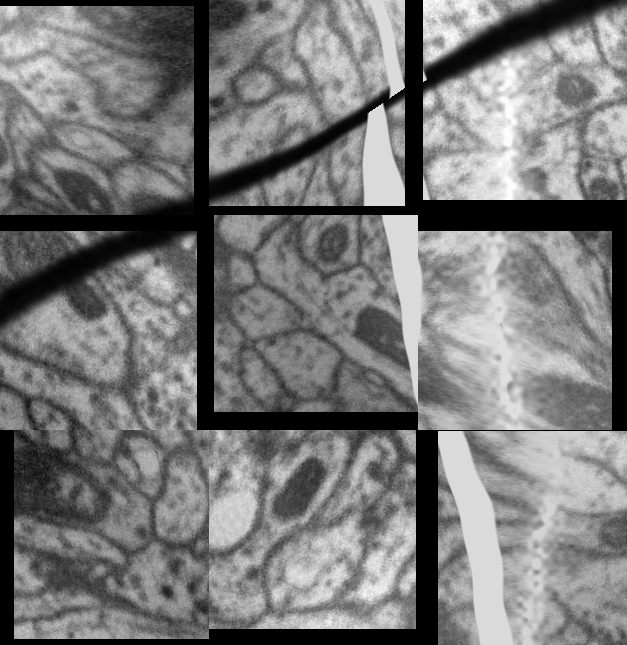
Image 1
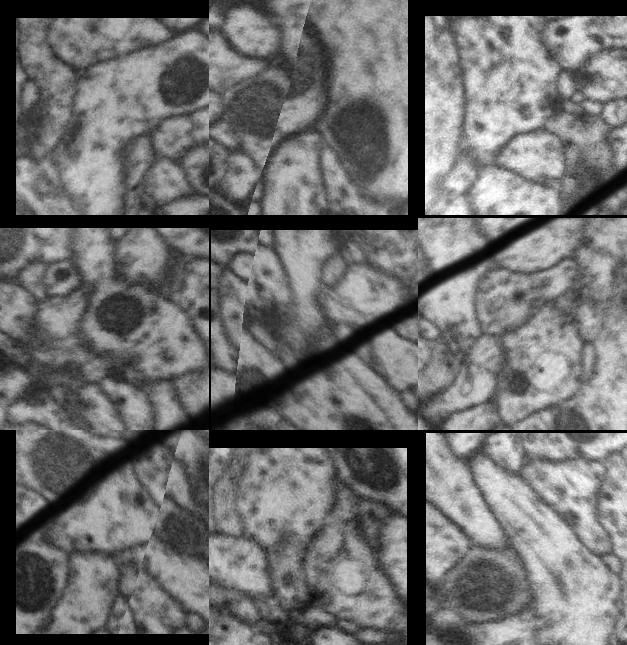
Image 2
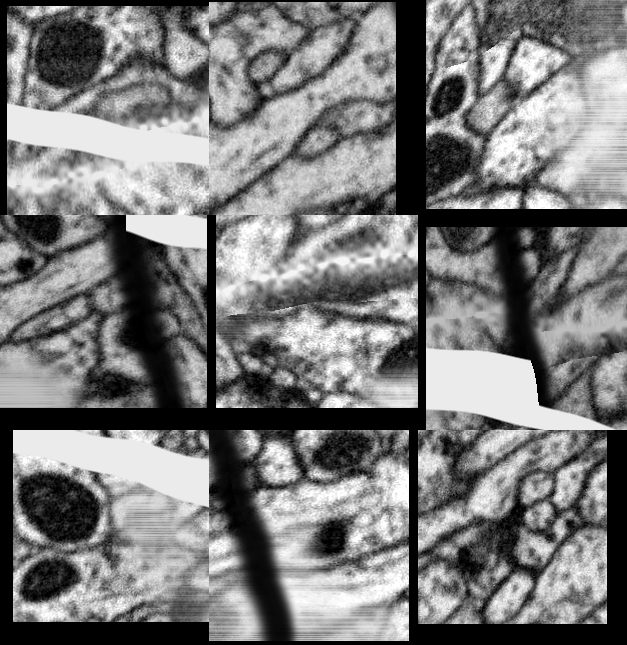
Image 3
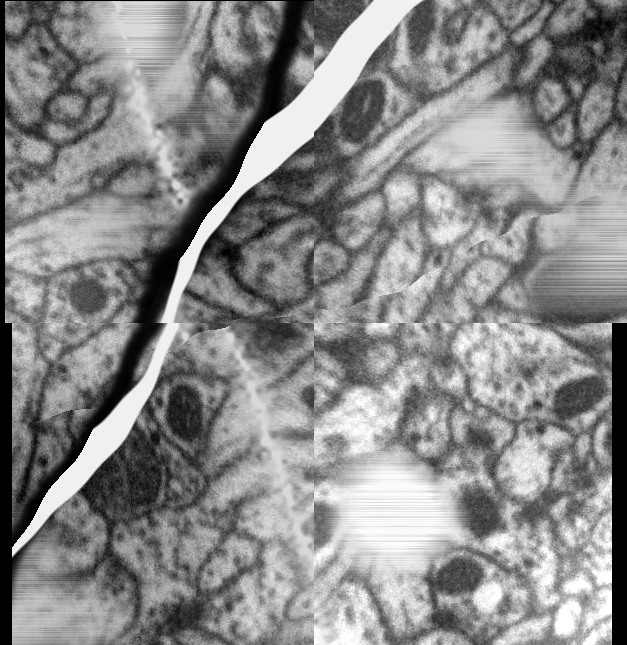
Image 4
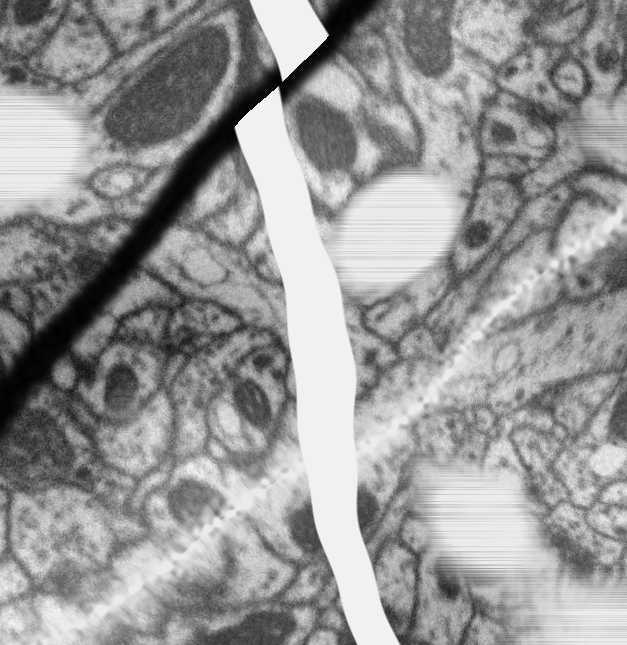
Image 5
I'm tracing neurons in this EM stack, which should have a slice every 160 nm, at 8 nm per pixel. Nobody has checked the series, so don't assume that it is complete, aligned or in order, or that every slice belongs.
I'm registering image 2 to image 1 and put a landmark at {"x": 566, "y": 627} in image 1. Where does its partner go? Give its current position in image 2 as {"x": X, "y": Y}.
{"x": 610, "y": 556}

